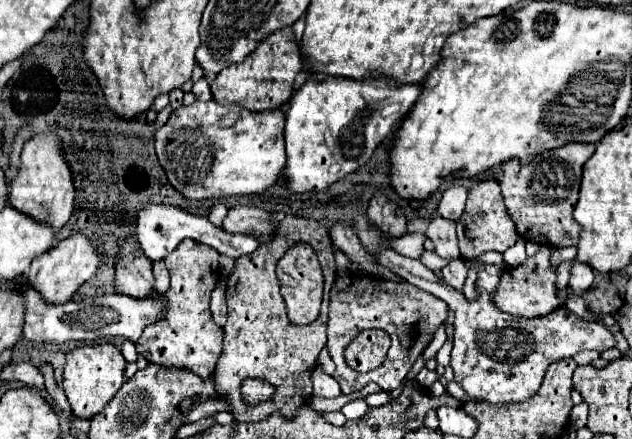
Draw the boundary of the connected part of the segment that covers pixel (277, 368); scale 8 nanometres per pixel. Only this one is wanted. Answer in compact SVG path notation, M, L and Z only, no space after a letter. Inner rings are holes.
M287 214L279 220L277 234L261 244L255 252L245 254L235 260L235 268L227 278L227 322L225 322L225 340L223 354L213 372L217 380L217 392L223 400L229 400L233 406L235 420L263 420L273 412L281 410L285 416L293 416L293 408L309 402L311 398L311 372L317 366L317 356L325 348L327 340L327 308L329 308L329 290L335 280L335 256L329 232L317 220L307 220L295 214ZM295 242L309 242L319 258L323 276L325 276L325 296L319 318L305 326L297 328L289 322L285 312L285 302L279 294L279 280L275 276L275 264L285 254L285 250ZM245 378L259 378L269 382L275 388L271 400L261 404L247 404L241 394L241 384Z

